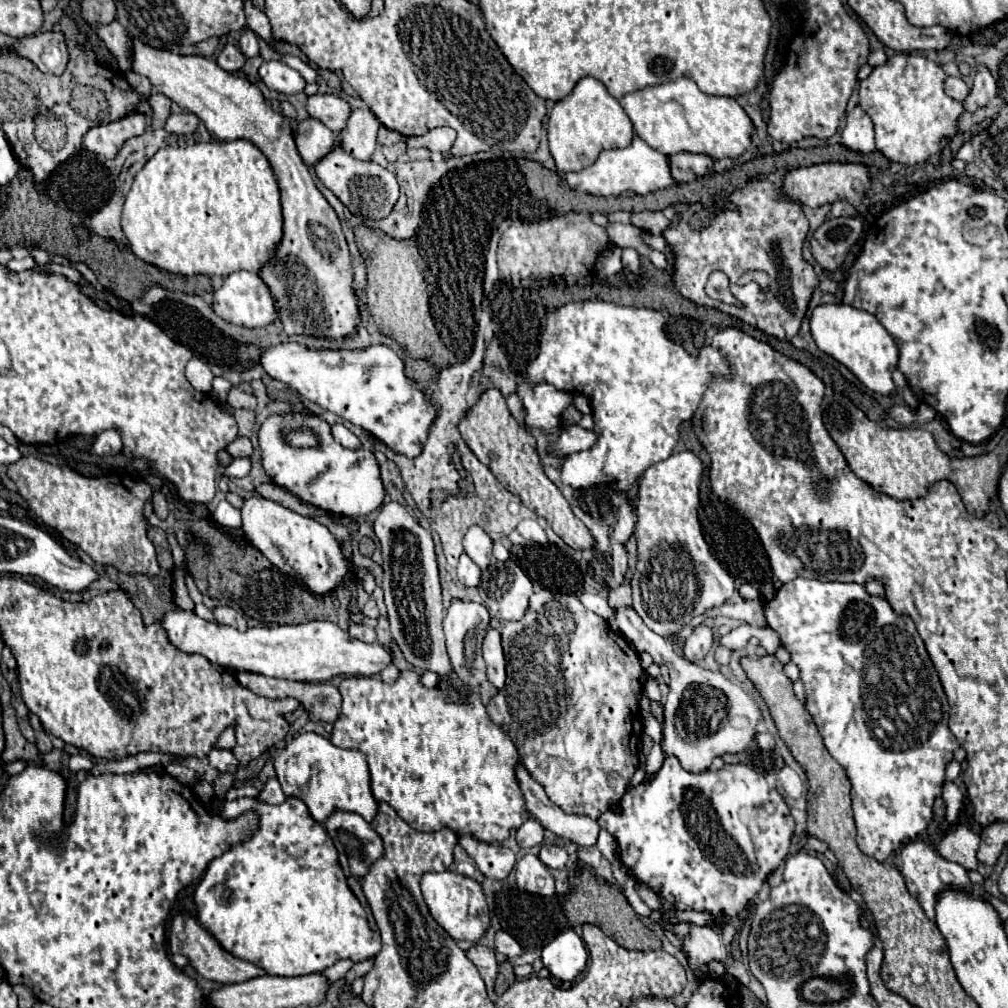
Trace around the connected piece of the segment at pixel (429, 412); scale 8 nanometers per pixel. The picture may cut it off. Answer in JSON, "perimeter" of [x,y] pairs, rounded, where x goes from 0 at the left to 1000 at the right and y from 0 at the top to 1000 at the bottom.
{"perimeter":[[[285,339],[263,347],[259,363],[269,375],[293,385],[301,395],[336,411],[390,448],[406,454],[418,450],[426,425],[434,415],[436,405],[424,397],[420,387],[410,383],[410,377],[402,371],[400,357],[382,341],[370,341],[358,347],[328,347]]]}

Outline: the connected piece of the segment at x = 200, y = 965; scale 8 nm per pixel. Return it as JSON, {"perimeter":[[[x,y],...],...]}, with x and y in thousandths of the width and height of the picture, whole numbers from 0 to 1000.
{"perimeter":[[[180,905],[180,907],[174,907],[172,909],[172,915],[170,915],[170,925],[168,925],[168,942],[172,946],[182,946],[188,950],[189,958],[203,970],[207,972],[215,972],[219,976],[235,976],[235,974],[243,974],[247,970],[253,970],[253,968],[261,968],[263,964],[245,954],[245,952],[239,952],[231,946],[227,946],[225,942],[219,940],[219,937],[195,915],[193,909],[188,909],[186,905]]]}

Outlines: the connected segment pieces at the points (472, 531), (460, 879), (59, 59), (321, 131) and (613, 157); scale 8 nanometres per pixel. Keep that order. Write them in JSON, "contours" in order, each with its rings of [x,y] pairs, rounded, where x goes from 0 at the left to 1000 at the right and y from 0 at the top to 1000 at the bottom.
{"contours":[[[[467,522],[459,534],[459,544],[461,550],[475,562],[475,563],[483,563],[487,558],[487,544],[489,538],[487,534],[475,524],[475,522]]],[[[441,863],[441,865],[422,867],[418,873],[418,883],[420,883],[420,891],[422,891],[422,897],[426,899],[428,909],[434,913],[438,921],[441,921],[441,925],[449,933],[473,935],[475,931],[479,931],[479,927],[485,921],[487,911],[485,911],[485,899],[481,893],[481,885],[475,875],[459,867]]],[[[53,30],[21,38],[11,48],[19,52],[19,56],[31,60],[41,71],[61,73],[68,60],[63,34],[57,34]]],[[[297,123],[293,129],[295,149],[303,163],[313,163],[332,145],[332,133],[320,123]]],[[[628,137],[626,145],[618,147],[618,149],[598,149],[592,159],[574,169],[574,171],[564,171],[561,175],[563,183],[568,187],[568,188],[578,188],[582,192],[588,192],[588,194],[614,194],[618,190],[630,190],[630,192],[646,192],[646,190],[652,190],[652,188],[658,188],[658,187],[664,187],[668,181],[666,177],[666,167],[664,167],[664,161],[662,161],[662,155],[648,149],[644,143],[640,143],[636,137]]]]}

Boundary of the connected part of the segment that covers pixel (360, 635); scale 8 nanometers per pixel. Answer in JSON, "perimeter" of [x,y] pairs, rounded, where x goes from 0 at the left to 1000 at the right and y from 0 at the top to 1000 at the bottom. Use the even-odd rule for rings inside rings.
{"perimeter":[[[350,619],[348,623],[346,623],[346,629],[350,631],[350,633],[354,633],[354,635],[360,635],[360,637],[364,637],[364,639],[368,639],[368,637],[372,637],[372,625],[368,623],[368,621],[354,621],[354,619]],[[354,623],[356,623],[356,627],[354,627]]]}

